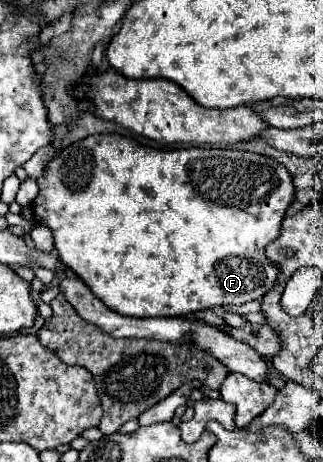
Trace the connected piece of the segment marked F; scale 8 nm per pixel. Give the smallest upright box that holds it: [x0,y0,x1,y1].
[34,134,296,316]

